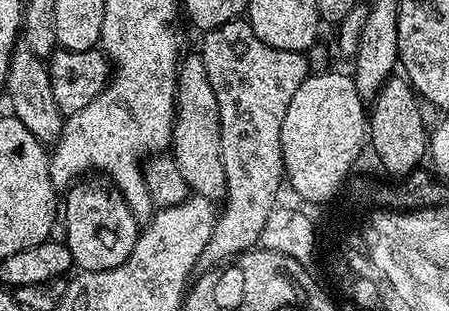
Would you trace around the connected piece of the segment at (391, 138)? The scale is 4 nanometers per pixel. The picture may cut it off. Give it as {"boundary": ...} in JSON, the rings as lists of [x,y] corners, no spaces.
{"boundary":[[[392,76],[376,92],[369,106],[369,146],[375,149],[376,160],[387,173],[384,175],[404,178],[424,165],[429,154],[429,126],[423,123],[422,109],[421,99],[406,77]]]}

